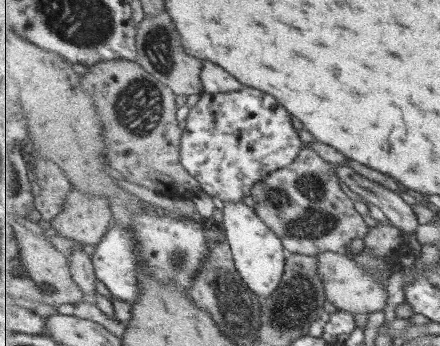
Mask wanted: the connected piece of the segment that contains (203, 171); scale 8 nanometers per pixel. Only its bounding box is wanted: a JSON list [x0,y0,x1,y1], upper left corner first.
[182,85,305,202]

